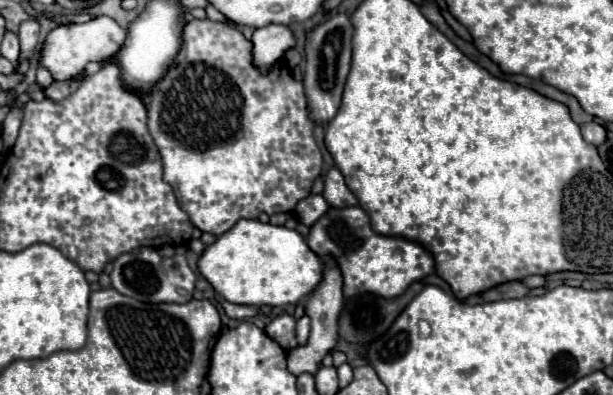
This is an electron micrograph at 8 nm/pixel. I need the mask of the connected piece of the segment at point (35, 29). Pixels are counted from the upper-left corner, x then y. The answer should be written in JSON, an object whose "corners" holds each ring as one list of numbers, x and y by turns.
{"corners":[[26,19,20,23,20,47,22,47,22,55,20,59,24,57,32,57,38,49,38,43,40,43,40,23,36,19]]}

